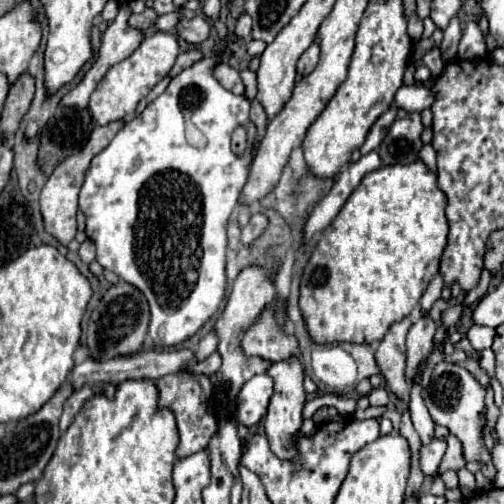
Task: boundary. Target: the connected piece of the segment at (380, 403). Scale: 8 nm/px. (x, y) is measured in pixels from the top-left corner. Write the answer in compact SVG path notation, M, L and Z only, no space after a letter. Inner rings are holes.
M379 387L379 389L373 389L373 391L369 393L371 407L385 407L385 405L387 405L387 399L389 399L389 395L387 395L387 391L385 391L383 387Z

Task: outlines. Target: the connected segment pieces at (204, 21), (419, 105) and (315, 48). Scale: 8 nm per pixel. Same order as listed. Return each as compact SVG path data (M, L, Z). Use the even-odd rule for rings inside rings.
M197 15L193 17L191 21L189 19L183 19L179 25L177 25L177 33L189 41L189 43L201 43L209 37L209 19L205 15Z
M403 85L397 95L395 95L395 101L393 105L399 107L399 109L405 109L407 113L411 111L423 111L427 109L429 105L433 103L433 93L427 85Z
M313 43L313 45L301 55L301 59L299 59L299 63L297 63L297 71L305 77L305 75L309 75L309 73L317 67L317 63L319 63L319 45Z

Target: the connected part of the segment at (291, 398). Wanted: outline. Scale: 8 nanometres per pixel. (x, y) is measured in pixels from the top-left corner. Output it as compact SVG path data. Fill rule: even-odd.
M287 359L279 363L271 363L267 371L275 381L275 395L271 397L269 411L265 417L265 433L269 437L269 445L277 457L297 457L297 449L293 449L293 437L301 431L303 425L303 407L305 407L305 389L303 389L303 369L299 359Z

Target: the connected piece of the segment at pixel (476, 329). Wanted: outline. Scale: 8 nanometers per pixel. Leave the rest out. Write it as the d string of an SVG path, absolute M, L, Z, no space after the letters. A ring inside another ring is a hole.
M473 325L467 333L473 349L477 351L483 351L487 347L491 347L493 343L493 337L495 337L495 329L493 327L483 327L483 325Z

